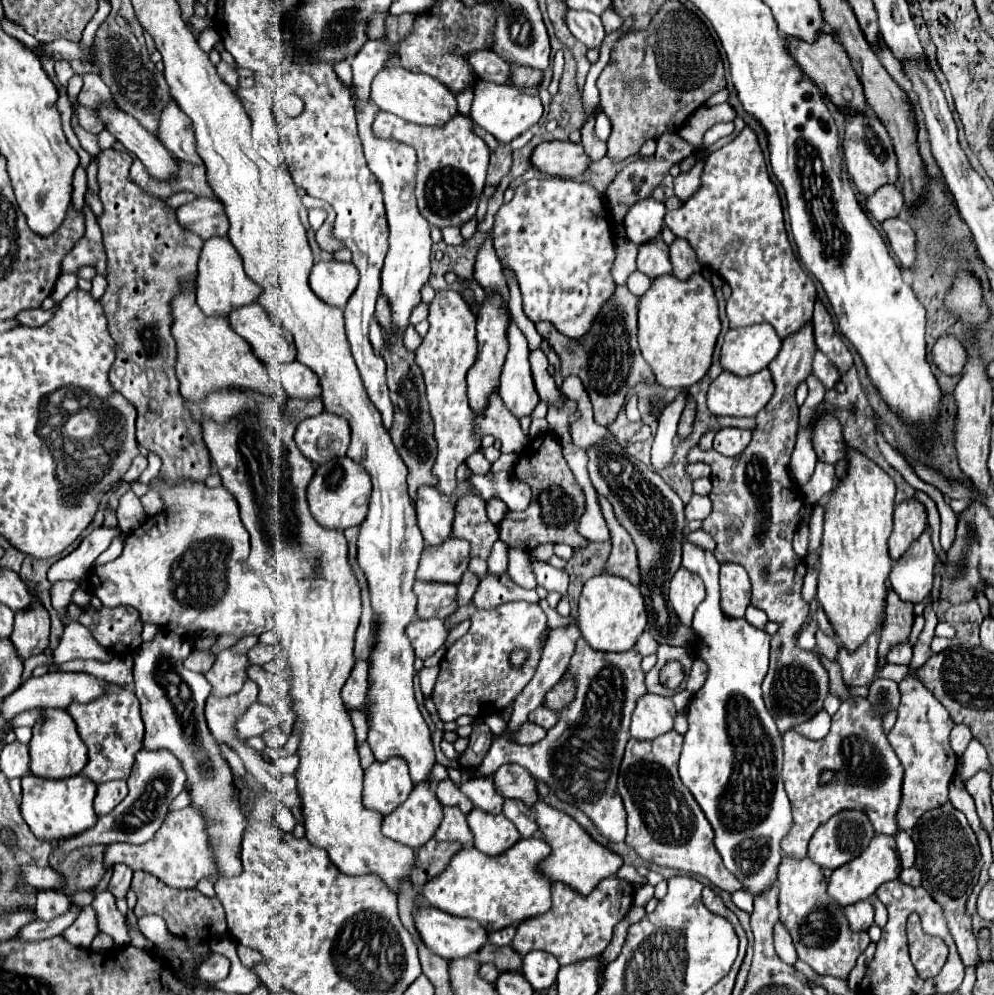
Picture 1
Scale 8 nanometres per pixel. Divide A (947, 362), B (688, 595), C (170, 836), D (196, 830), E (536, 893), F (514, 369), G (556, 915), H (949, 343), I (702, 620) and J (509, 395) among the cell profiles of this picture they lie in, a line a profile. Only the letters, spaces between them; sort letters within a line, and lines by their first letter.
A H
B
C D
E
F J
G
I

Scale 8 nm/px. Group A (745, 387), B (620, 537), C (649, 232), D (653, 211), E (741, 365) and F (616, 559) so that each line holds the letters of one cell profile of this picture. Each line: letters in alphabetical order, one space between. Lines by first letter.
A
B F
C D
E

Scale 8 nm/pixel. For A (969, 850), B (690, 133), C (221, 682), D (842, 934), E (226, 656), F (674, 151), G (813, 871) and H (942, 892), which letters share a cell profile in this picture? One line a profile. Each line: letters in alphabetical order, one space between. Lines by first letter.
A H
B
C E
D G
F

